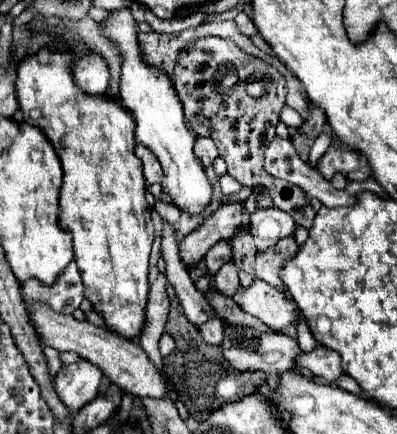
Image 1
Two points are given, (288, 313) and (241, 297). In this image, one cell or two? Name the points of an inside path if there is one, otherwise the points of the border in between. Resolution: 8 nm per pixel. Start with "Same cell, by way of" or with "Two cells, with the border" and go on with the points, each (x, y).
Same cell, by way of (265, 304)

